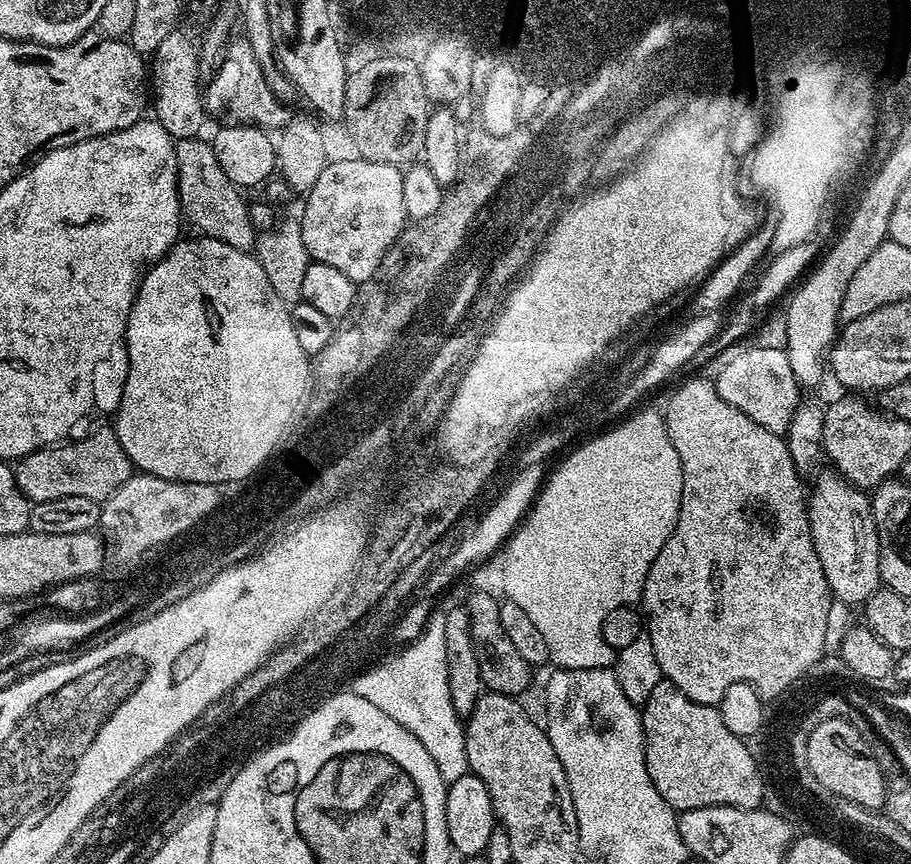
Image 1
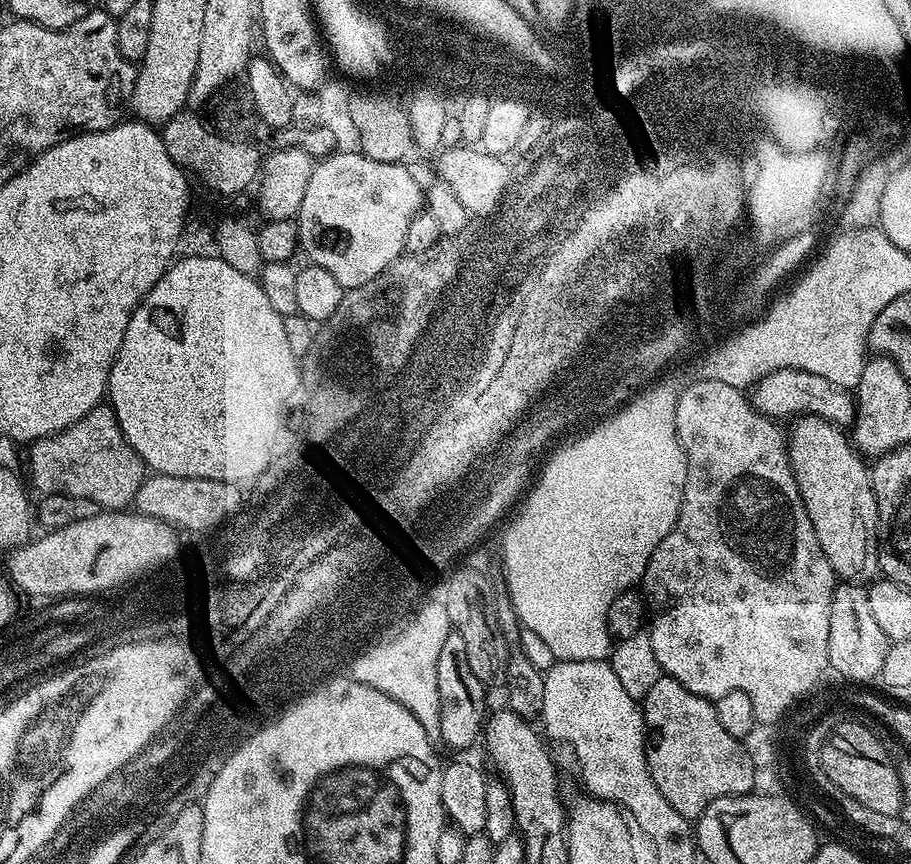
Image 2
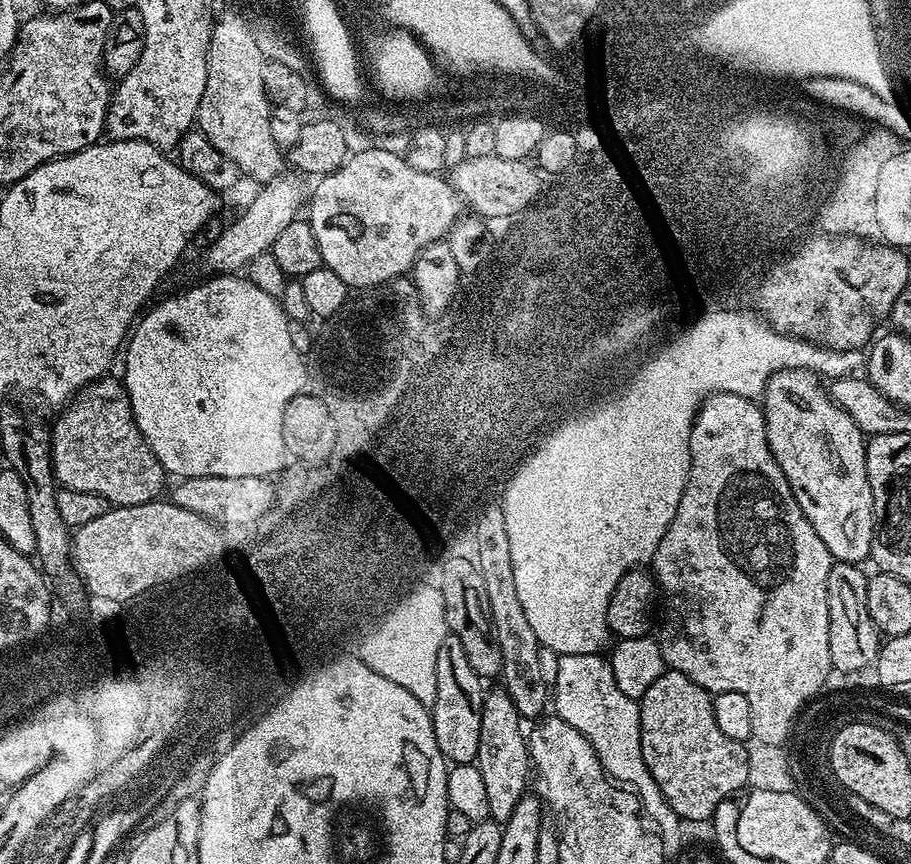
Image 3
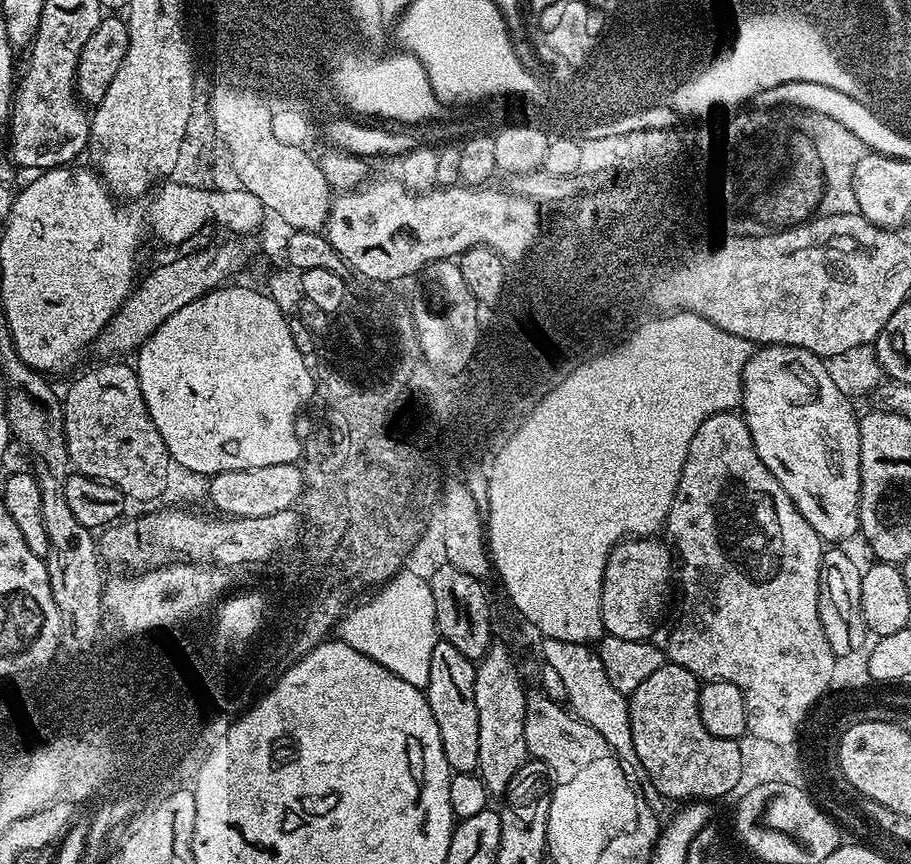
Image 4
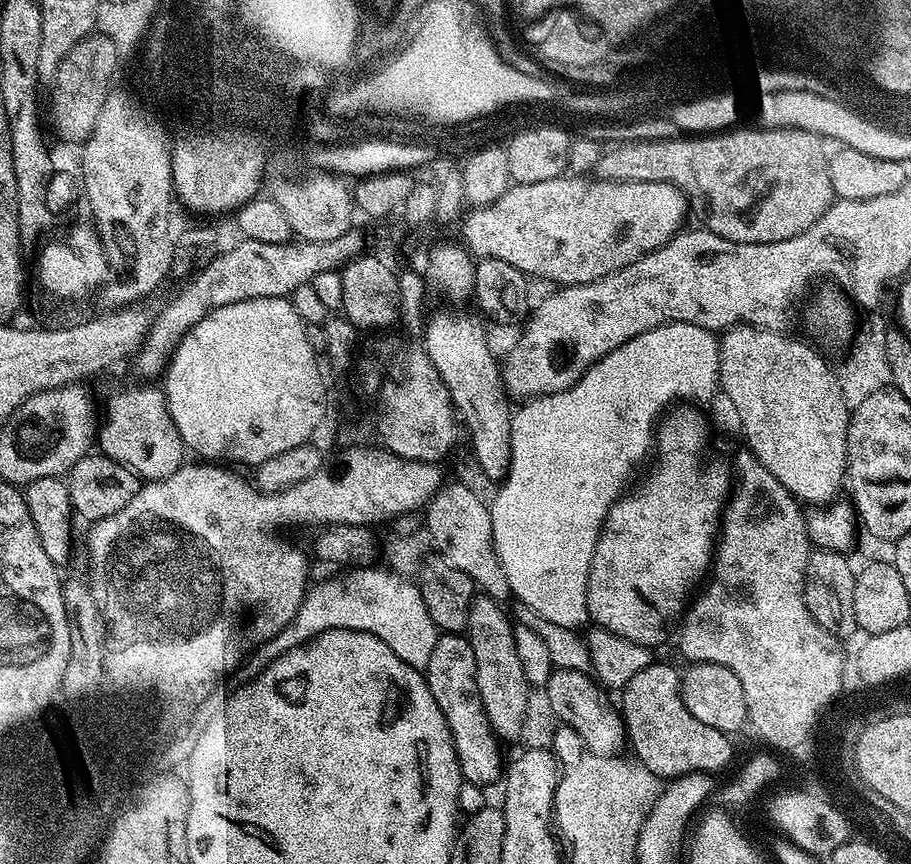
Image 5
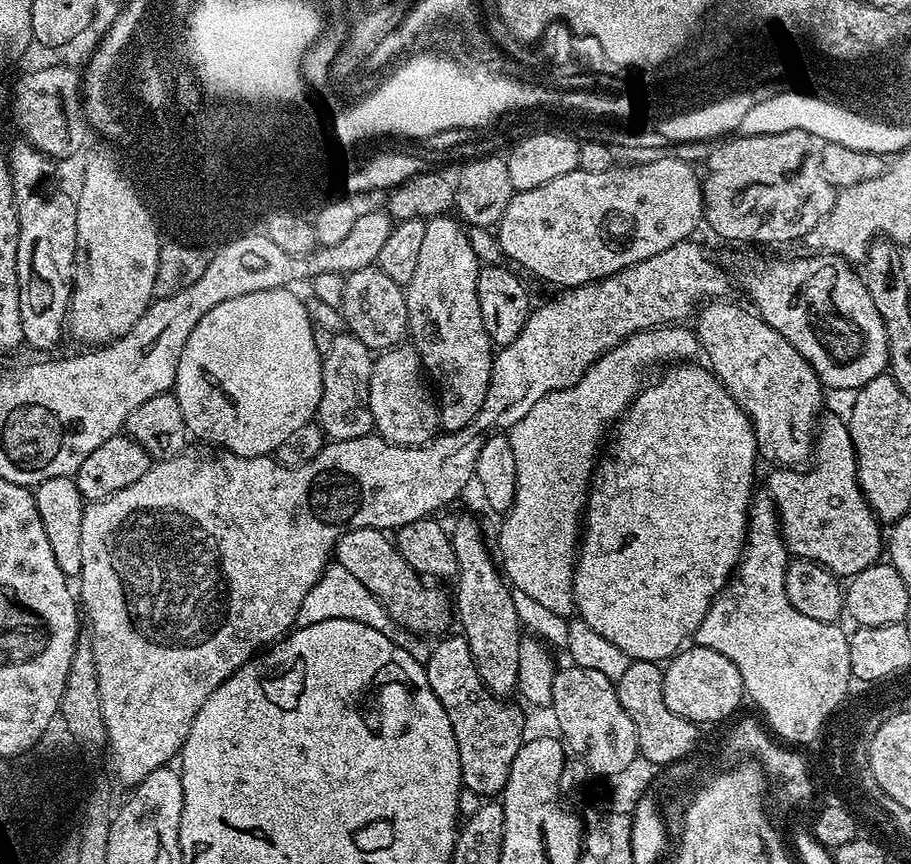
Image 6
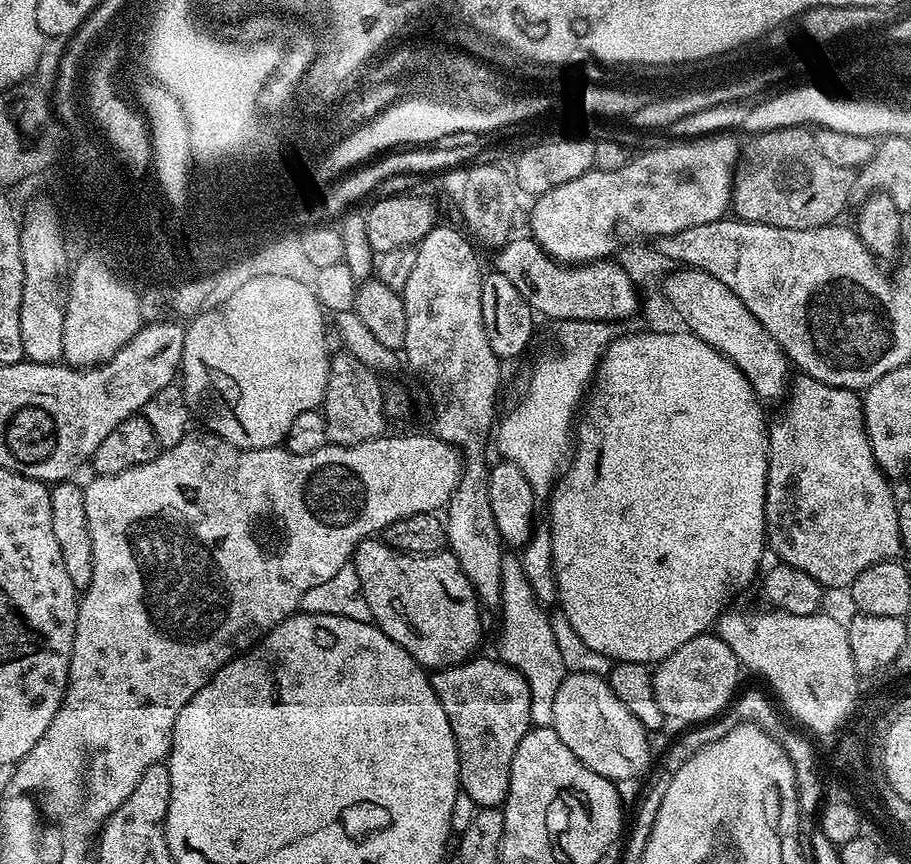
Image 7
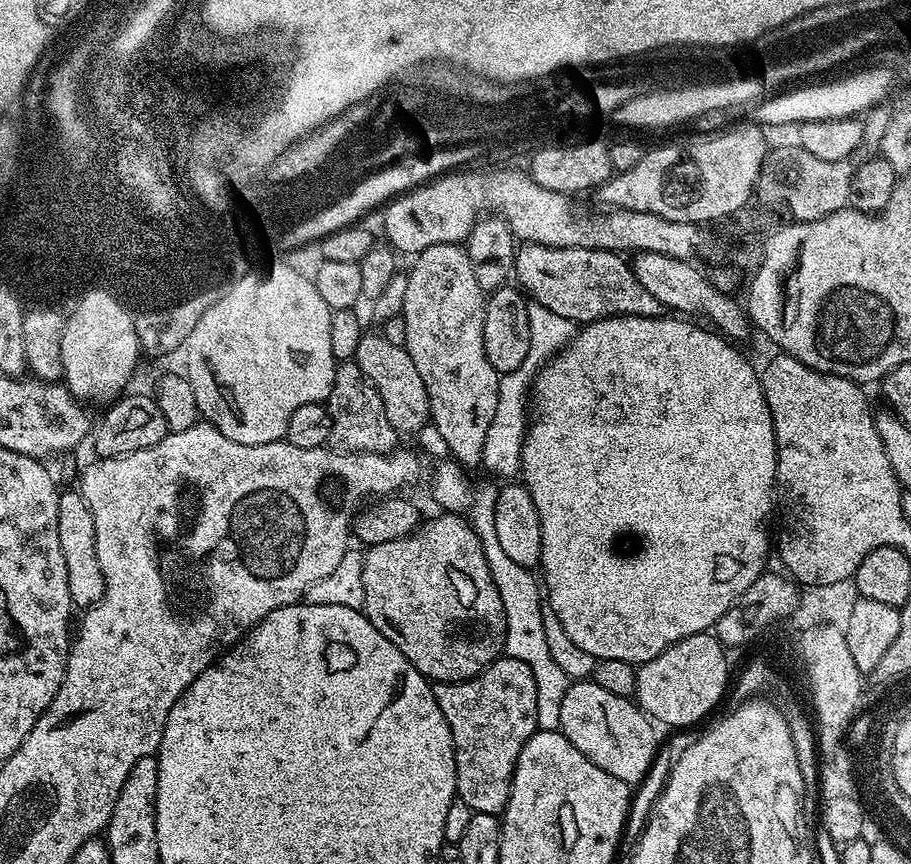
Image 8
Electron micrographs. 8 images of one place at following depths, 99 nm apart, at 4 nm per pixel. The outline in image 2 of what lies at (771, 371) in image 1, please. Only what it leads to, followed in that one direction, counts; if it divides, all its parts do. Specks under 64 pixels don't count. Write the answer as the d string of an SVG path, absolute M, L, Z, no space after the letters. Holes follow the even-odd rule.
M779 368L776 372L766 374L756 381L750 399L763 416L777 422L784 422L787 416L796 418L801 414L815 414L837 426L851 425L854 420L854 396L849 389L830 382L830 378L797 368Z

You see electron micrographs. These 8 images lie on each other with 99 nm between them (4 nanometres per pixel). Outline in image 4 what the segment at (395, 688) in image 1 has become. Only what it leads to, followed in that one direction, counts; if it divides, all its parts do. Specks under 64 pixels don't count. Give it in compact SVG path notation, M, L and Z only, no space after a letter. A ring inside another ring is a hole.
M416 573L415 576L399 576L384 595L368 604L367 608L362 608L348 617L341 631L357 648L372 653L376 659L384 658L391 672L398 674L398 678L410 682L410 686L415 688L427 689L430 682L430 658L434 655L438 633L432 585L423 575ZM407 640L408 656L392 654Z

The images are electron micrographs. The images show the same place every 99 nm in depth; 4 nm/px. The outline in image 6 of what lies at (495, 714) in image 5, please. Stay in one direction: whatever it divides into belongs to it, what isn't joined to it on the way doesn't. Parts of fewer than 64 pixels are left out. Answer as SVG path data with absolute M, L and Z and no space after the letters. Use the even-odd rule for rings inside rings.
M464 516L456 525L451 525L450 535L454 558L458 558L458 570L454 577L454 616L457 621L460 619L459 631L468 644L474 666L485 686L498 697L511 697L510 694L517 691L518 648L522 637L518 610L514 610L512 588L506 583L494 556L492 561L478 521Z

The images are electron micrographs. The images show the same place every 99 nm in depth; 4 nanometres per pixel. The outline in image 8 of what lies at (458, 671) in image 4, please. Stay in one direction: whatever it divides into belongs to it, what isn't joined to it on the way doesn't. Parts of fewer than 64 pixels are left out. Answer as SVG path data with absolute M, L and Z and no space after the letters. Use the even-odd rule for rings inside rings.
M501 655L484 672L460 684L432 684L450 726L456 759L456 795L473 812L500 816L508 804L512 775L522 746L538 731L538 688L530 666Z

